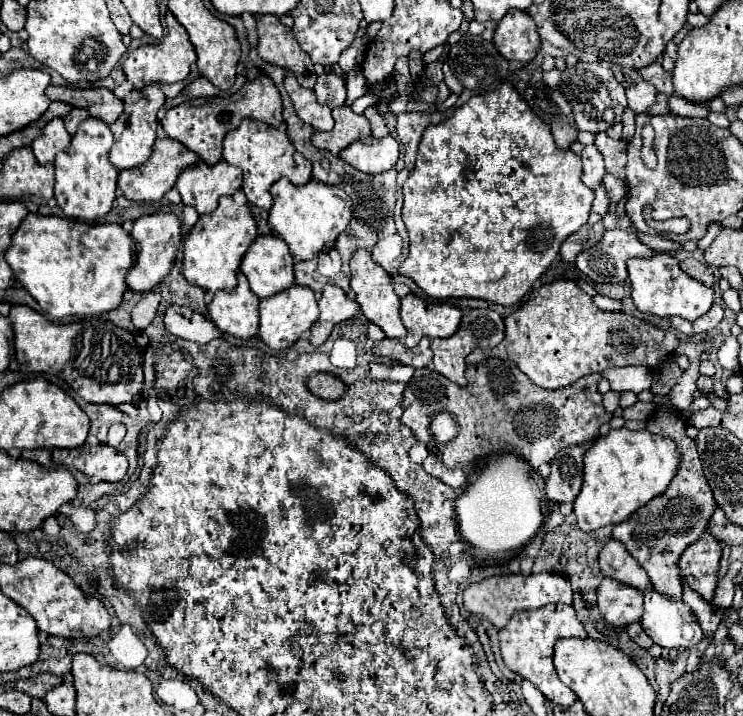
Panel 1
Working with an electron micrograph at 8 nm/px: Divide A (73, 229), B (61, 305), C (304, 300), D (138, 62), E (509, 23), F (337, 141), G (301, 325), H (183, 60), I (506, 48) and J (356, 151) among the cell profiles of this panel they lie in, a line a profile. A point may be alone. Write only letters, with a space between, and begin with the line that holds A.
A B
C G
D H
E I
F
J

